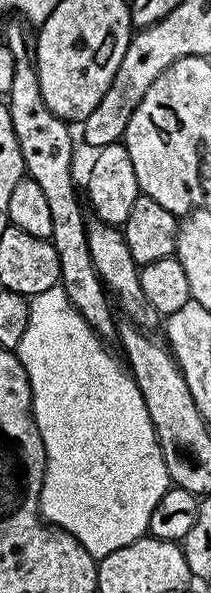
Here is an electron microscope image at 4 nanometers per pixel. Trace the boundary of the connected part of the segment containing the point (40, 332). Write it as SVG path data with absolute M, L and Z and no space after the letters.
M62 286L34 295L30 303L29 328L21 336L17 353L31 385L31 412L47 453L39 512L50 525L72 534L98 560L148 533L149 516L153 516L157 500L165 496L172 480L167 475L153 420L149 420L149 408L145 408L145 400L124 363L103 347L104 339L85 324Z

